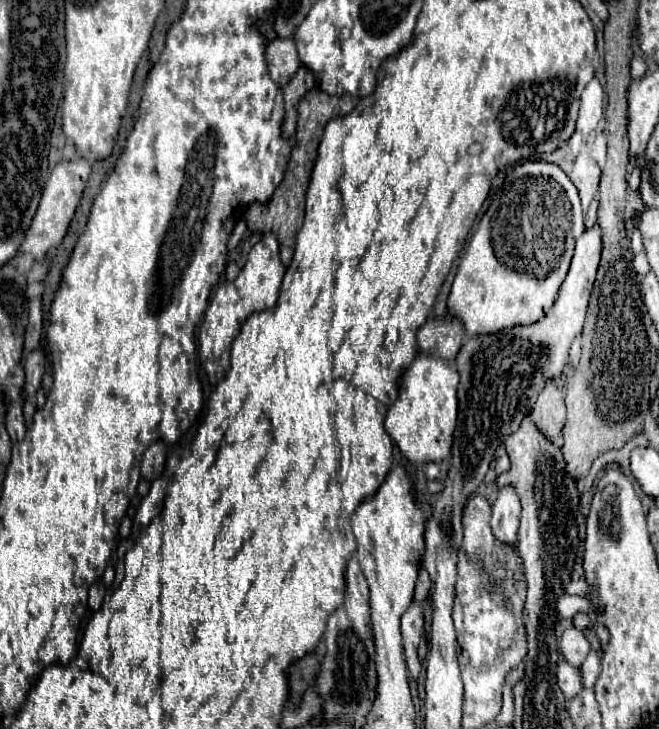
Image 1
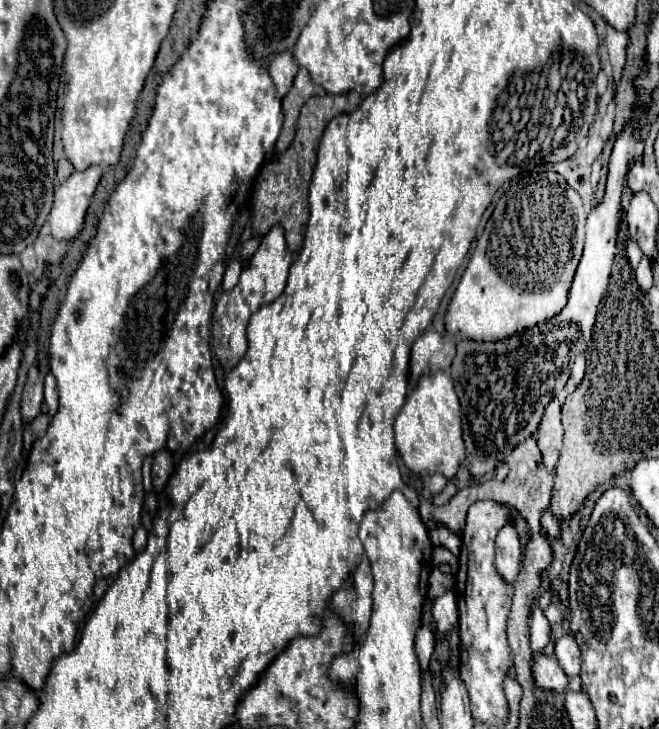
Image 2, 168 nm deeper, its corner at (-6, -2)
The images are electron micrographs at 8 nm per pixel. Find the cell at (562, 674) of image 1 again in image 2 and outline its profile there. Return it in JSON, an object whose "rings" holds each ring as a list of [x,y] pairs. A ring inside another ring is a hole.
{"rings":[[[536,654],[532,670],[536,686],[540,686],[542,690],[556,690],[560,694],[568,692],[568,676],[564,676],[564,670],[560,668],[560,664],[556,664],[554,656]]]}

